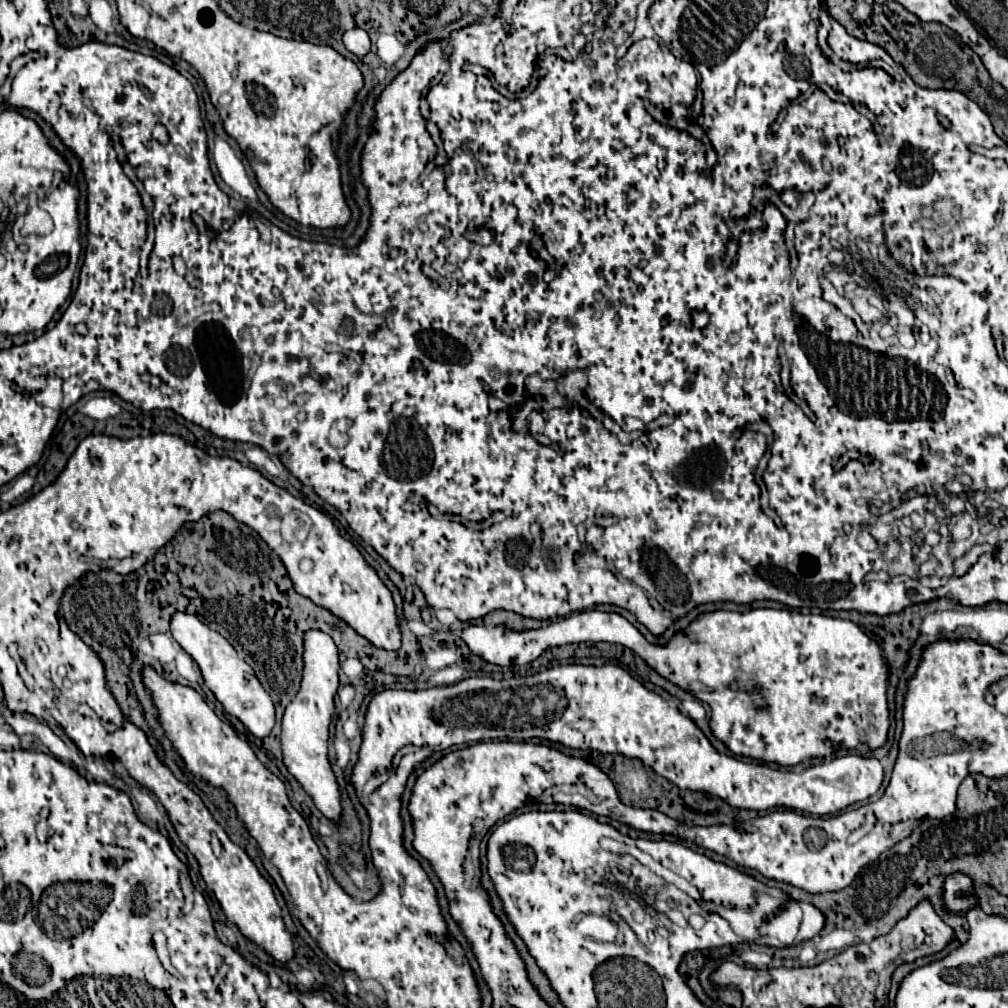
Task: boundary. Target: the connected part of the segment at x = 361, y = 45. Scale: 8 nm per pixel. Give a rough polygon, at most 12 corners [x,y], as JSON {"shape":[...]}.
{"shape":[[361,28],[343,34],[347,50],[365,56],[373,46]]}

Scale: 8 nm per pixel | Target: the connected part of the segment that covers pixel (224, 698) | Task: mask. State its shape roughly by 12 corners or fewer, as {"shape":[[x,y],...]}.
{"shape":[[177,612],[171,634],[205,684],[257,738],[275,726],[271,696],[219,632]]}

